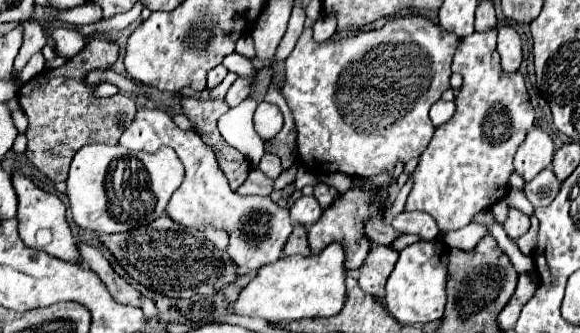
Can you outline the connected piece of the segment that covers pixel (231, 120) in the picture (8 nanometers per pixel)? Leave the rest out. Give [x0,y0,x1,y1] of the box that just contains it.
[219,97,265,167]

